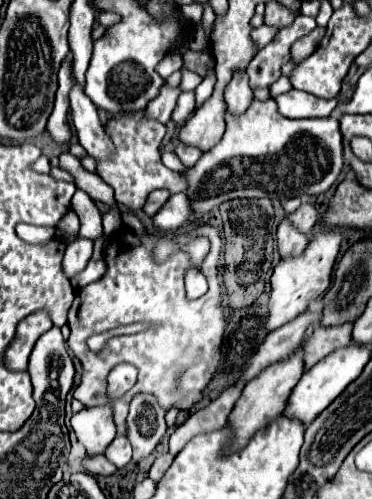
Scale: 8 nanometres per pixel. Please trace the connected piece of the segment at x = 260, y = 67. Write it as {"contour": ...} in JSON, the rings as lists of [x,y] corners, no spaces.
{"contour":[[[296,16],[296,20],[282,28],[270,44],[266,44],[248,64],[246,74],[250,78],[250,88],[270,88],[280,76],[282,64],[292,60],[290,48],[296,40],[304,38],[316,28],[316,20],[308,16]]]}

